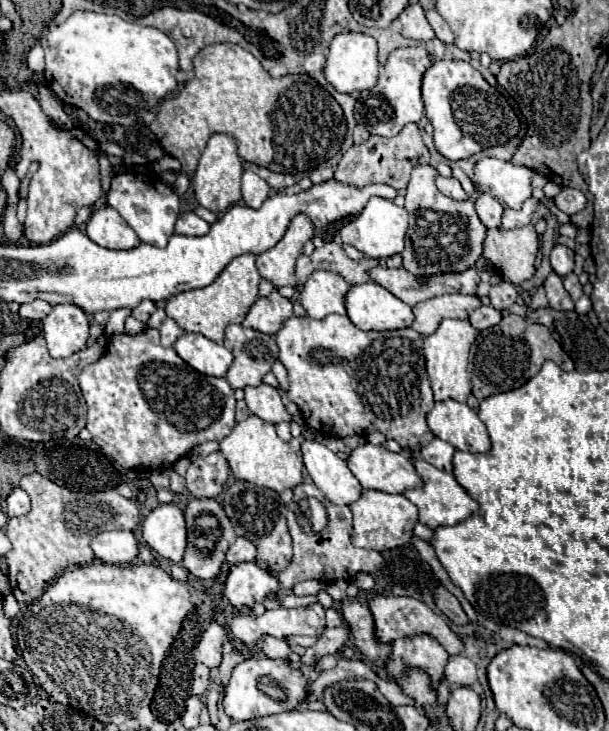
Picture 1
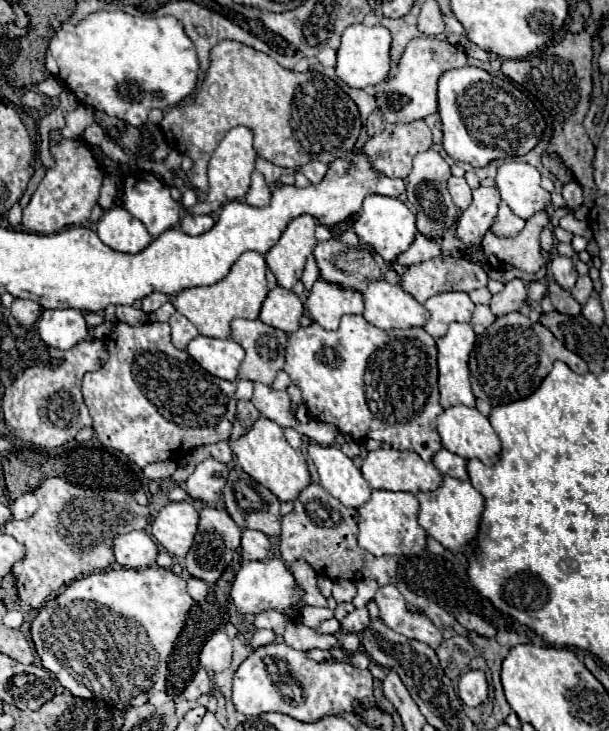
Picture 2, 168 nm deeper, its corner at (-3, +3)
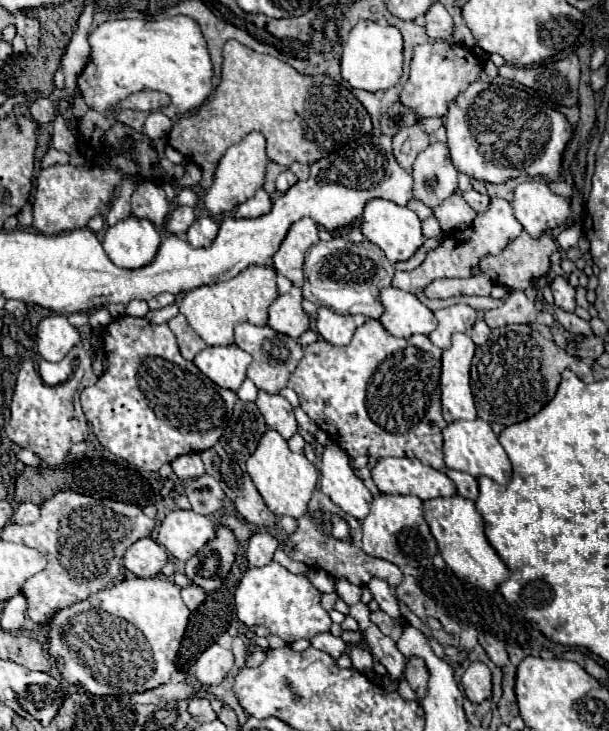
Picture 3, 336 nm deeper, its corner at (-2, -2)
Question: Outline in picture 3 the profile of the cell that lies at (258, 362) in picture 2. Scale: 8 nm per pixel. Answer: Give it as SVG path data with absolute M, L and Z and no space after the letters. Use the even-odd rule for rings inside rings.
M247 322L239 324L235 328L235 344L253 356L253 362L247 368L247 378L251 378L253 384L259 390L265 390L267 394L277 394L281 388L285 388L289 374L295 370L297 362L303 356L299 342L293 340L291 336L275 332L269 326L255 326L255 324L247 324Z

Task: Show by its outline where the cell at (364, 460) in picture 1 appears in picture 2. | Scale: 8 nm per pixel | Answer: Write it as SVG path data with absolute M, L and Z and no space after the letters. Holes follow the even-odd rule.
M376 449L370 451L362 463L364 479L368 479L372 489L386 489L386 491L434 491L442 485L442 473L432 465L420 459L414 451L398 451L398 449Z

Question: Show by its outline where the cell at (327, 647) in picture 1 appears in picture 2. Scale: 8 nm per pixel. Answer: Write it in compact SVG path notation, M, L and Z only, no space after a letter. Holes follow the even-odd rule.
M362 607L362 609L356 609L354 613L350 613L344 621L342 621L342 629L346 631L346 633L362 633L368 625L370 625L370 613L368 613L368 609L366 607Z

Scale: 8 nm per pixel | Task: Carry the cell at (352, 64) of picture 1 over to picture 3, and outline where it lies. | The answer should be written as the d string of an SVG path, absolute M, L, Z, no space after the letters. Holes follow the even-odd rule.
M361 20L347 38L341 56L341 76L353 88L361 88L367 92L387 90L397 84L403 68L403 40L401 32L393 26L381 26L371 20Z

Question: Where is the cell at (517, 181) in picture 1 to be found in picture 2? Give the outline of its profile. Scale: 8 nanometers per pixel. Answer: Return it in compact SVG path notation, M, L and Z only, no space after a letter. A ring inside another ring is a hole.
M510 161L498 167L496 185L502 201L508 203L514 215L528 221L538 211L552 207L550 193L540 187L540 173L536 167L520 161Z

